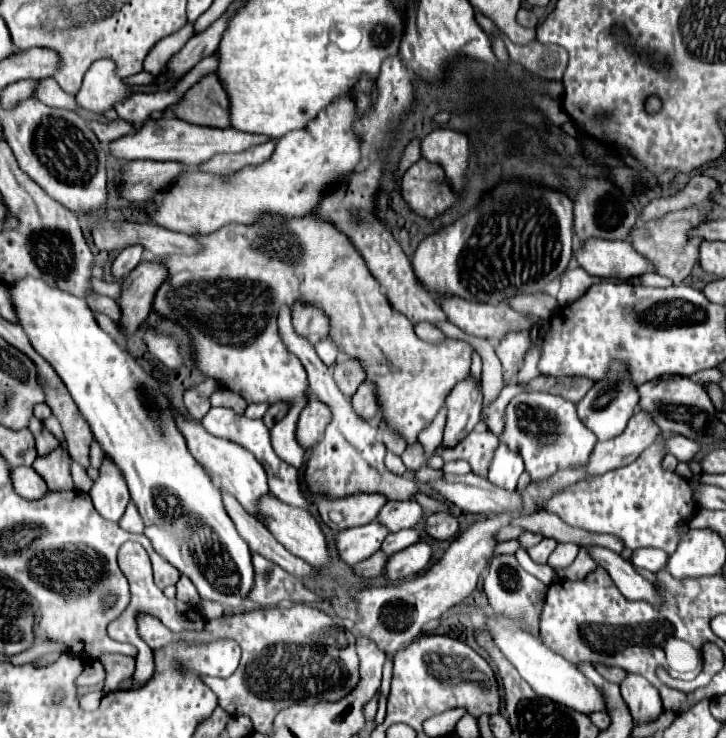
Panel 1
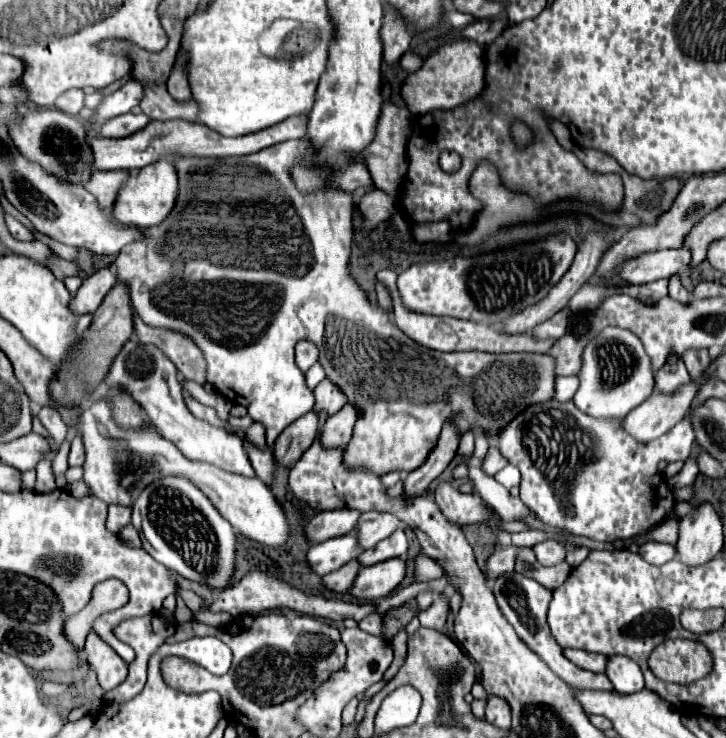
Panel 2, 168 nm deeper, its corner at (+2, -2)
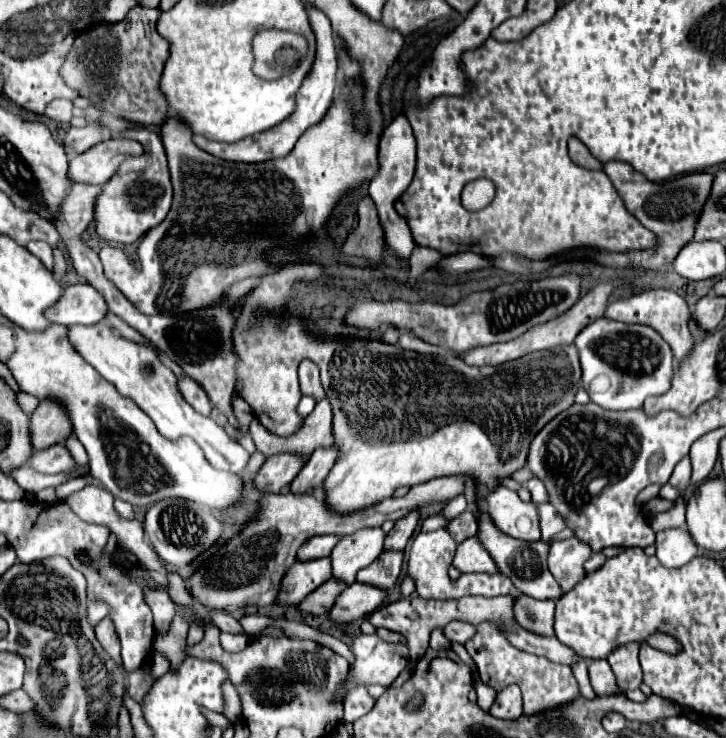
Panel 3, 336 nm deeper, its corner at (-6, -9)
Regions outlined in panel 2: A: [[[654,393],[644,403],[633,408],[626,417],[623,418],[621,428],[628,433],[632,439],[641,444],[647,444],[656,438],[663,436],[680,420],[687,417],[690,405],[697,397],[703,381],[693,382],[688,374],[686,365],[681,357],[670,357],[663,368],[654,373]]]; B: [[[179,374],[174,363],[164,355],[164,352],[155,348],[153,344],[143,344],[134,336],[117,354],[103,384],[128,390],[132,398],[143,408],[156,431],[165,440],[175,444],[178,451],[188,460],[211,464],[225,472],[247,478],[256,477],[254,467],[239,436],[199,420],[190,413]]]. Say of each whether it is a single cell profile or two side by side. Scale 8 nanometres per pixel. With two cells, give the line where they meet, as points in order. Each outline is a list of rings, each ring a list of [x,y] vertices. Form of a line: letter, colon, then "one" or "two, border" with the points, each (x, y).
A: two, border (690, 380), (687, 384), (682, 385), (670, 394), (654, 392)
B: one

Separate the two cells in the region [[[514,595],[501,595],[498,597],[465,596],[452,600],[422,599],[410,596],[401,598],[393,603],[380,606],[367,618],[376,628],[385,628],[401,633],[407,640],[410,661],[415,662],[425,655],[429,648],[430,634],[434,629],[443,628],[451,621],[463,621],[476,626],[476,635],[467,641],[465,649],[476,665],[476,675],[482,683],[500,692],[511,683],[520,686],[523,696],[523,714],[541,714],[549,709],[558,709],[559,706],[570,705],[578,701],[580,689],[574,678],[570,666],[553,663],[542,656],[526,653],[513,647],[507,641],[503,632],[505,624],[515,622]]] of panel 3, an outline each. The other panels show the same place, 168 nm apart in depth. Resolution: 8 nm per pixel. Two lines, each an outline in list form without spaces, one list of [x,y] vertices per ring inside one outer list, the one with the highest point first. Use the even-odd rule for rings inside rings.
[[[501,595],[498,597],[465,596],[452,600],[422,599],[410,596],[401,598],[393,603],[380,606],[367,618],[376,628],[385,628],[390,631],[401,633],[407,640],[410,661],[415,662],[425,655],[429,648],[430,634],[434,629],[443,628],[451,621],[463,621],[477,626],[486,621],[502,621],[503,624],[514,624],[515,622],[515,600],[514,595]]]
[[[502,621],[479,623],[476,626],[476,635],[465,644],[466,651],[476,665],[476,675],[482,683],[497,692],[511,686],[511,683],[520,686],[525,715],[546,713],[549,709],[558,709],[559,706],[578,701],[581,692],[570,666],[553,663],[542,656],[526,653],[513,647],[507,641],[503,627],[505,624]]]

